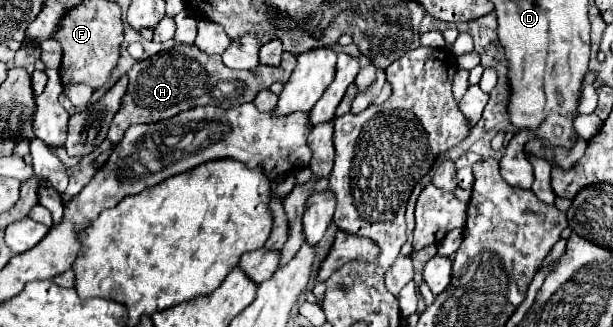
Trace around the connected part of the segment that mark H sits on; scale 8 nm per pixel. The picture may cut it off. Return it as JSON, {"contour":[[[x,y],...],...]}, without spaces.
{"contour":[[[175,45],[167,51],[161,51],[153,57],[137,61],[129,69],[129,89],[123,97],[121,109],[113,117],[107,139],[117,145],[125,131],[135,123],[157,123],[163,119],[171,119],[173,115],[199,107],[199,105],[217,105],[217,107],[235,107],[243,103],[251,103],[261,89],[267,89],[271,83],[289,79],[295,67],[295,55],[283,53],[281,65],[265,67],[251,71],[235,71],[223,65],[221,55],[207,55],[199,51],[195,45]]]}

